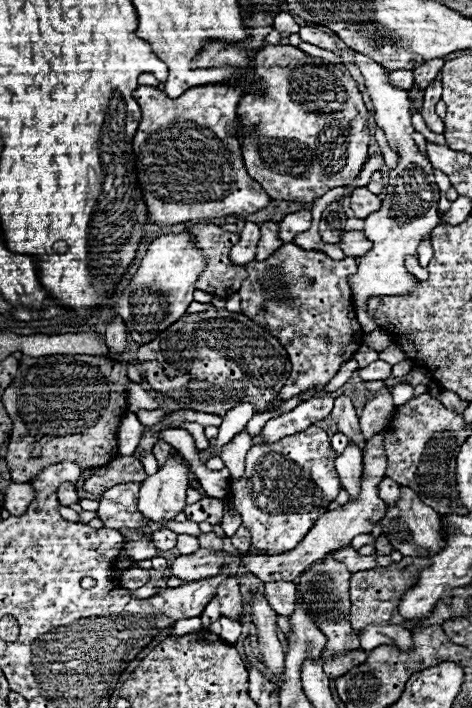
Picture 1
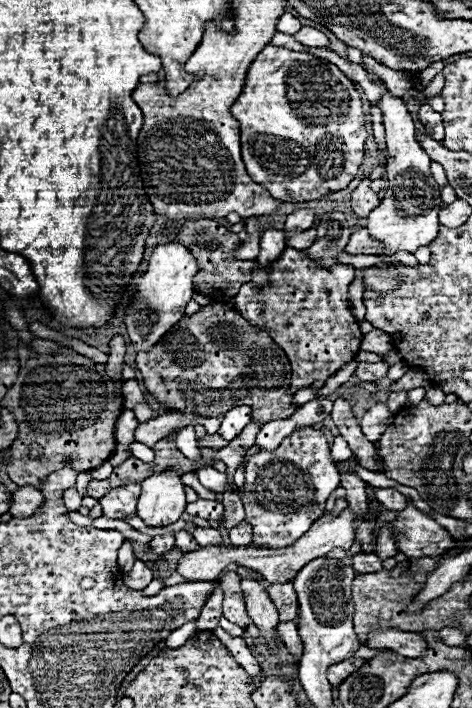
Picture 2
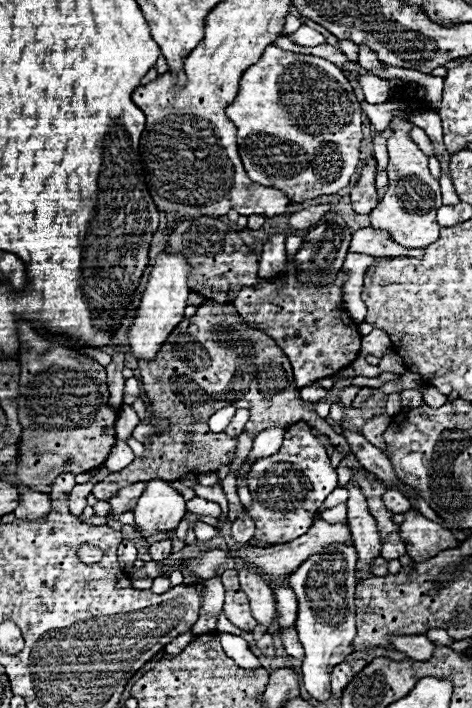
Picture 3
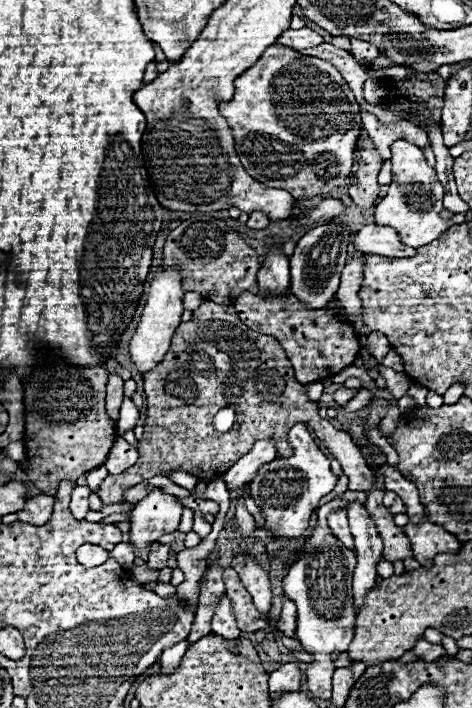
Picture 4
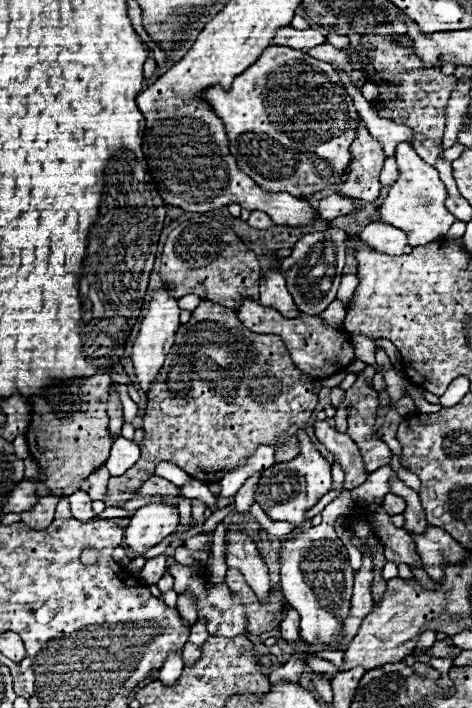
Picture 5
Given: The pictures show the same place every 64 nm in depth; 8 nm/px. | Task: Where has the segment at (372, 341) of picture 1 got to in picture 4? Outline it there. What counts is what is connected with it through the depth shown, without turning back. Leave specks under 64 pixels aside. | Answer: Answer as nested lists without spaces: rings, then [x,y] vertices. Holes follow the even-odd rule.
[[[368,334],[368,350],[372,352],[372,356],[382,362],[388,354],[388,340],[384,336],[378,336],[378,334]]]

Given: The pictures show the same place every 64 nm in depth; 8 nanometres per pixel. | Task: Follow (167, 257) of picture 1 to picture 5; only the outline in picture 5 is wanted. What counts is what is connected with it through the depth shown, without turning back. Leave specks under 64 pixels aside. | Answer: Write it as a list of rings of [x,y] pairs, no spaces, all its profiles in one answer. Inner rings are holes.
[[[158,288],[152,302],[150,302],[150,308],[148,308],[148,314],[144,316],[144,322],[140,326],[140,332],[138,332],[138,338],[134,342],[134,348],[132,348],[132,362],[134,362],[134,372],[136,372],[136,378],[138,378],[138,386],[140,390],[146,394],[148,388],[152,386],[152,382],[156,380],[156,374],[160,372],[162,364],[164,364],[164,358],[166,358],[166,352],[170,352],[172,344],[174,344],[174,332],[178,330],[180,326],[180,308],[178,308],[178,300],[170,296],[170,290],[168,288]]]

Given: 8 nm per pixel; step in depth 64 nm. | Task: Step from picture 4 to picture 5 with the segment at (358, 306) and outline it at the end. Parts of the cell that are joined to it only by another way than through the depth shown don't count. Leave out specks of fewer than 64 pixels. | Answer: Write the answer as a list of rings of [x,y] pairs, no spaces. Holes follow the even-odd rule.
[[[356,273],[344,274],[337,292],[337,299],[342,300],[349,306],[357,285],[358,276]]]

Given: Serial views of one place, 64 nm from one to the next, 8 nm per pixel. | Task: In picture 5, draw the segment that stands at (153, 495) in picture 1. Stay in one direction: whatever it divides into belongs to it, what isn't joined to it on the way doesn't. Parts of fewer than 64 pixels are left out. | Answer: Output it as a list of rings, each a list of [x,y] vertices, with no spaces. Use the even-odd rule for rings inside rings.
[[[162,502],[148,504],[136,510],[124,532],[124,544],[132,554],[142,556],[166,536],[174,534],[178,526],[178,510]]]

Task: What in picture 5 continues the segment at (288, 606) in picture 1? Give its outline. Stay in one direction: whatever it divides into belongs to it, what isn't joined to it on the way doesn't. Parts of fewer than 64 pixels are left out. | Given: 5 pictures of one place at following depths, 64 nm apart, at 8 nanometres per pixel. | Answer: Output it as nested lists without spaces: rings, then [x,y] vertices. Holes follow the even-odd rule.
[[[288,610],[286,620],[280,624],[280,634],[286,642],[296,642],[300,640],[300,616],[296,610]]]

